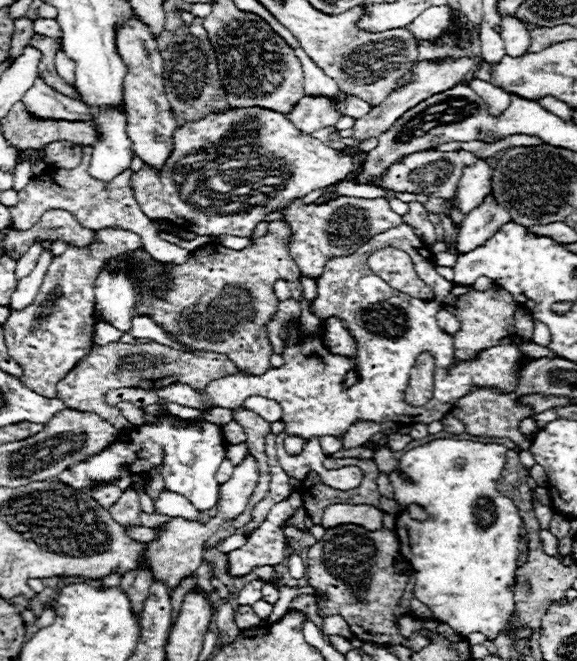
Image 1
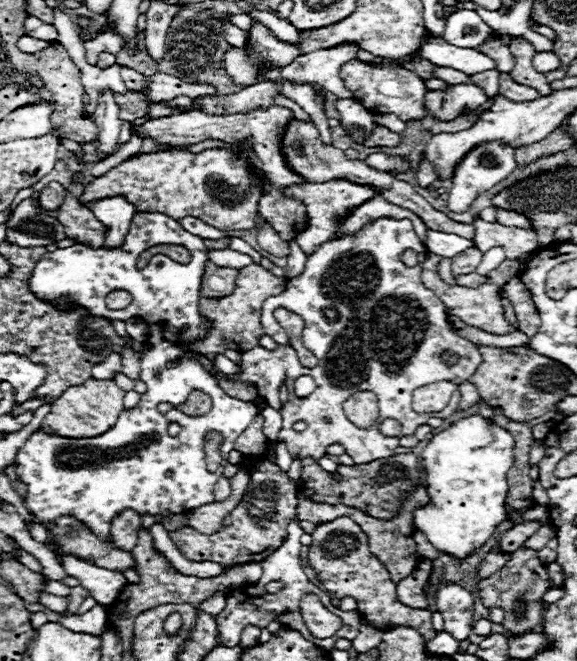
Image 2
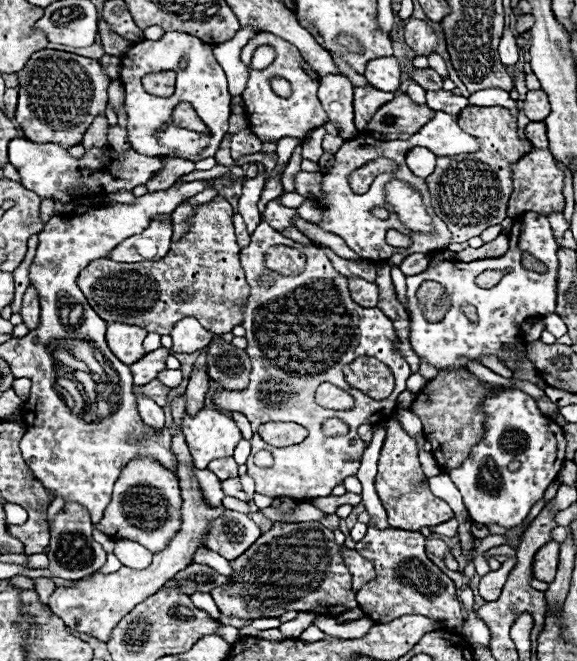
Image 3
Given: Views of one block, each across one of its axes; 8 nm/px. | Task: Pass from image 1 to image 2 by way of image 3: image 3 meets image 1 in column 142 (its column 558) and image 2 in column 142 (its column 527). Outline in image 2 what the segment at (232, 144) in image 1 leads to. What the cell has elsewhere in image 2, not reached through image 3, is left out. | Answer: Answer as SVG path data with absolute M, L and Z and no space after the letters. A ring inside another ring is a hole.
M240 144L240 154L230 154L228 150L204 150L200 154L190 154L186 150L164 150L156 154L136 154L130 160L122 162L120 166L112 168L100 178L94 178L84 186L84 192L80 196L80 204L124 194L138 212L160 212L170 218L184 218L184 216L196 216L202 222L218 228L218 230L250 230L254 228L258 220L258 200L262 198L262 186L256 176L248 172L248 154L250 148ZM238 198L256 198L256 202L236 202Z

